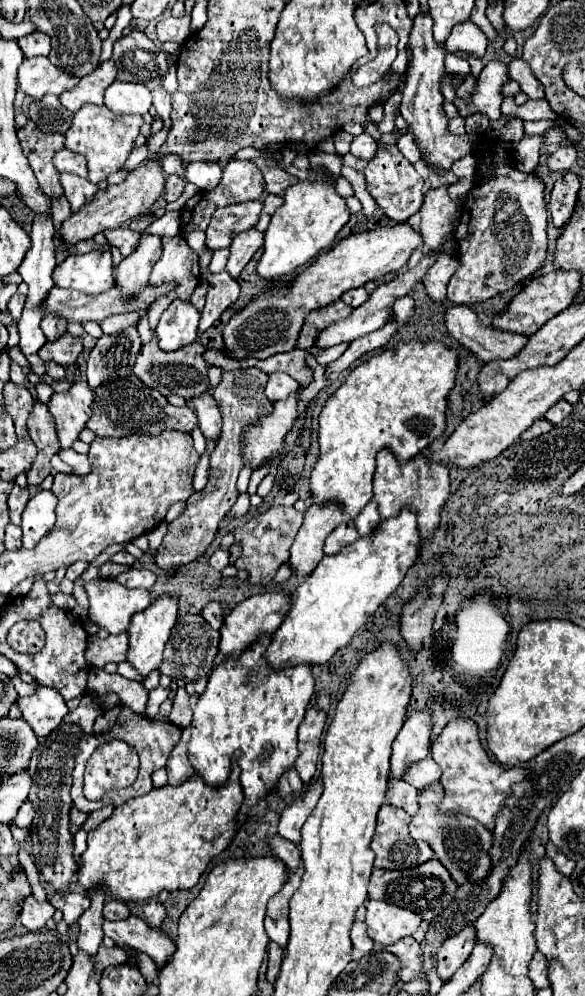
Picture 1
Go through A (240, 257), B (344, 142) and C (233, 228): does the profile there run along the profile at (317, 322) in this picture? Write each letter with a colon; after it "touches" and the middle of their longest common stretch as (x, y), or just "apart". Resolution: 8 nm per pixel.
A: apart
B: apart
C: apart

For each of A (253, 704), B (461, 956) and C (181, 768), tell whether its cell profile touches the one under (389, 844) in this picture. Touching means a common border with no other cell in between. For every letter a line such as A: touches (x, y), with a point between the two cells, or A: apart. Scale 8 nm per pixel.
A: apart
B: apart
C: apart

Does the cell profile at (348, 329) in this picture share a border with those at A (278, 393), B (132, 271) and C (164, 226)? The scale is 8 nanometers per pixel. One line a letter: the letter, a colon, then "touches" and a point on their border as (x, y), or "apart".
A: apart
B: apart
C: apart

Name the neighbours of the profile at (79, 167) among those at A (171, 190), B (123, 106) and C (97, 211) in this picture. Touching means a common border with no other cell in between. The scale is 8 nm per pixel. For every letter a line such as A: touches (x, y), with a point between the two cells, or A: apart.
A: apart
B: apart
C: apart

